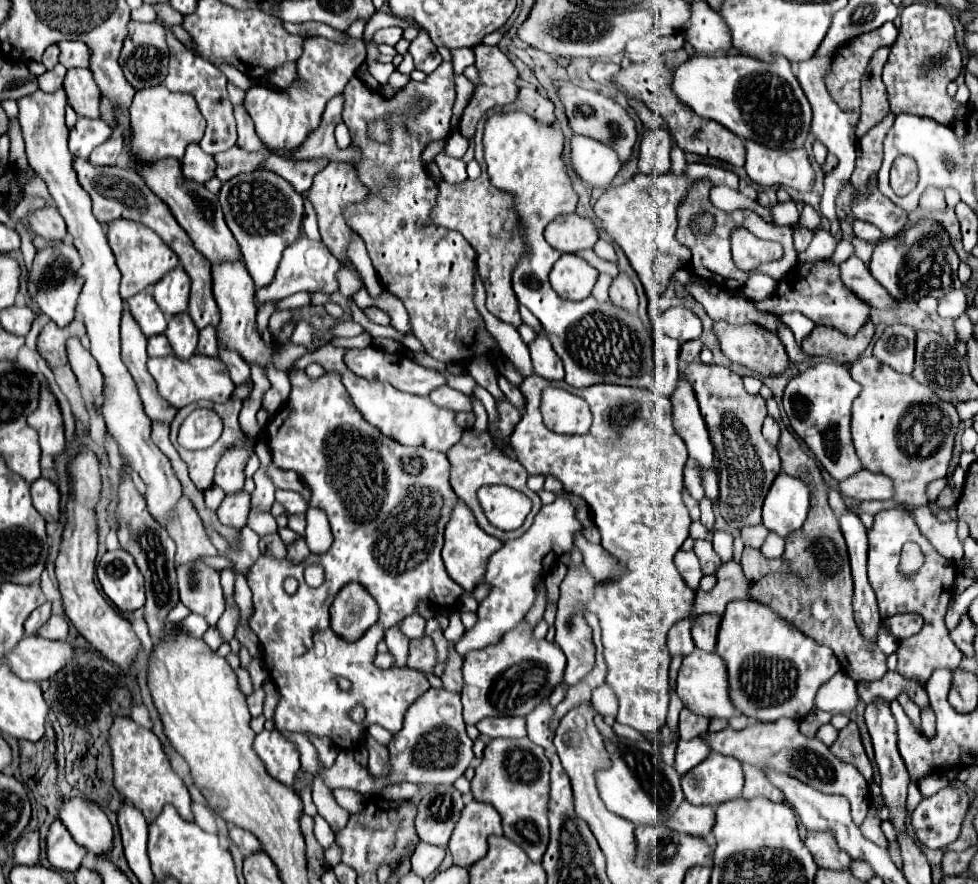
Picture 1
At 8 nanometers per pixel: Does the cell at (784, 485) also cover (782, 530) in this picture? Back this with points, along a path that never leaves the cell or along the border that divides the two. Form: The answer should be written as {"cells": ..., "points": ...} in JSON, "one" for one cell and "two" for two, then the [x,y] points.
{"cells":"one","points":[[784,508]]}

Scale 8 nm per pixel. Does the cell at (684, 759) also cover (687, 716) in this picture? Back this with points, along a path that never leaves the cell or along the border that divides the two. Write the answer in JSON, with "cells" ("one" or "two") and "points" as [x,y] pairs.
{"cells":"two","points":[[679,738],[687,741],[692,740],[693,738],[704,737]]}

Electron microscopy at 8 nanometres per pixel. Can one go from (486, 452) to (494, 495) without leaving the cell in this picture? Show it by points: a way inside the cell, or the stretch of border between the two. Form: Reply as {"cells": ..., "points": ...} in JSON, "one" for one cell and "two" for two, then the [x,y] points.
{"cells":"two","points":[[487,518],[477,498],[478,491],[482,487],[486,487],[486,485],[504,485],[504,487],[509,487],[513,490],[522,493]]}

